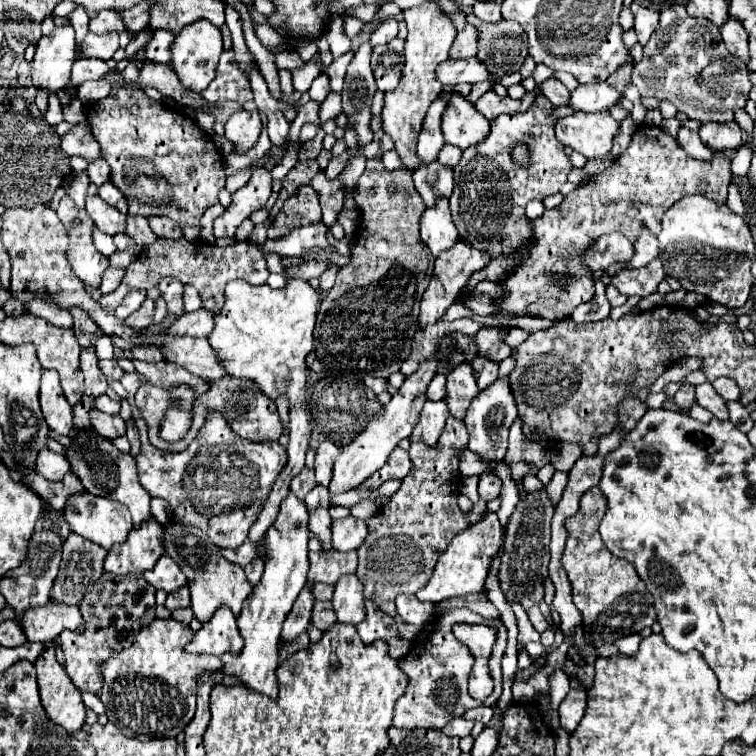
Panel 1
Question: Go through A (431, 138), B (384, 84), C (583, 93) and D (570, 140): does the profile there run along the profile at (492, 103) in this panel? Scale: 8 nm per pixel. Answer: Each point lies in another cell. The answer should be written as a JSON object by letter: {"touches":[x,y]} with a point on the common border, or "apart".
{"A":"apart","B":"apart","C":"apart","D":"apart"}

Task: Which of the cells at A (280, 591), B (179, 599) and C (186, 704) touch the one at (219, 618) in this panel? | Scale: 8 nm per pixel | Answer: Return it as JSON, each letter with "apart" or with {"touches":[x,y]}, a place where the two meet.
{"A":{"touches":[241,638]},"B":"apart","C":{"touches":[197,653]}}

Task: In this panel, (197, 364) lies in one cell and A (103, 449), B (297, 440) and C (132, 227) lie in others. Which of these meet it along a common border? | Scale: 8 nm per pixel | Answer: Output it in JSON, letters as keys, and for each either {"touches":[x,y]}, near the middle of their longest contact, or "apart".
{"A":"apart","B":{"touches":[216,355]},"C":"apart"}

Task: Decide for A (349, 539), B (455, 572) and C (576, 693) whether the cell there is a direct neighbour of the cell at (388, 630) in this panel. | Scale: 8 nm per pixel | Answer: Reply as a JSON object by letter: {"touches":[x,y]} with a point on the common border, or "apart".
{"A":"apart","B":"apart","C":"apart"}

